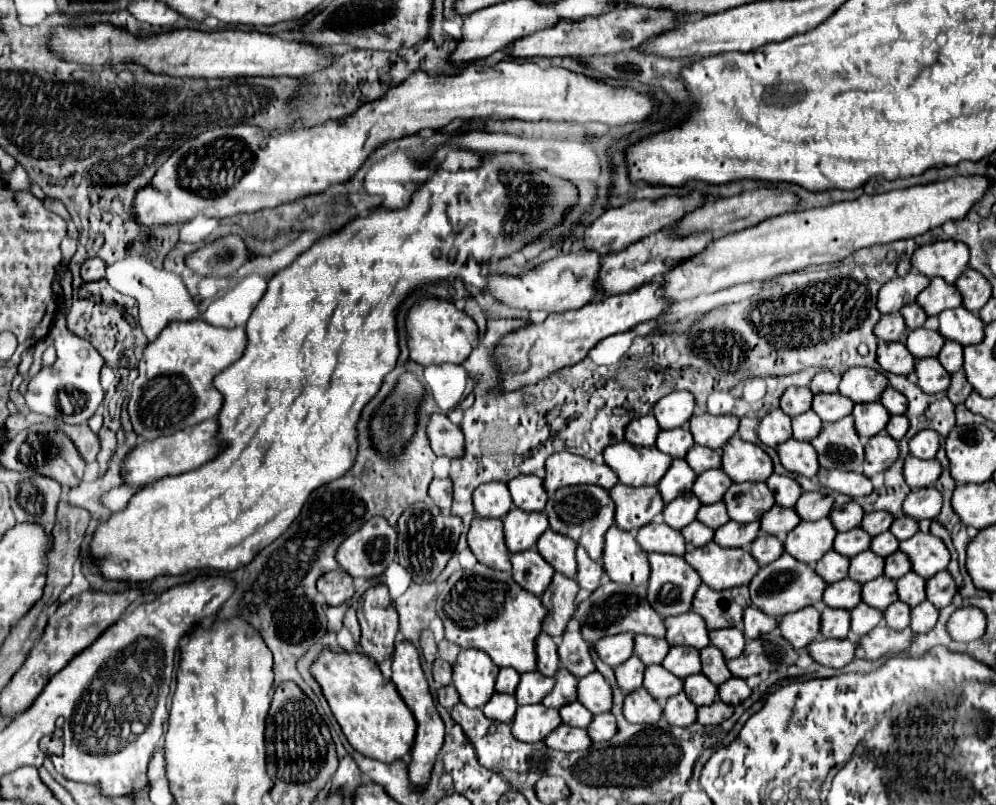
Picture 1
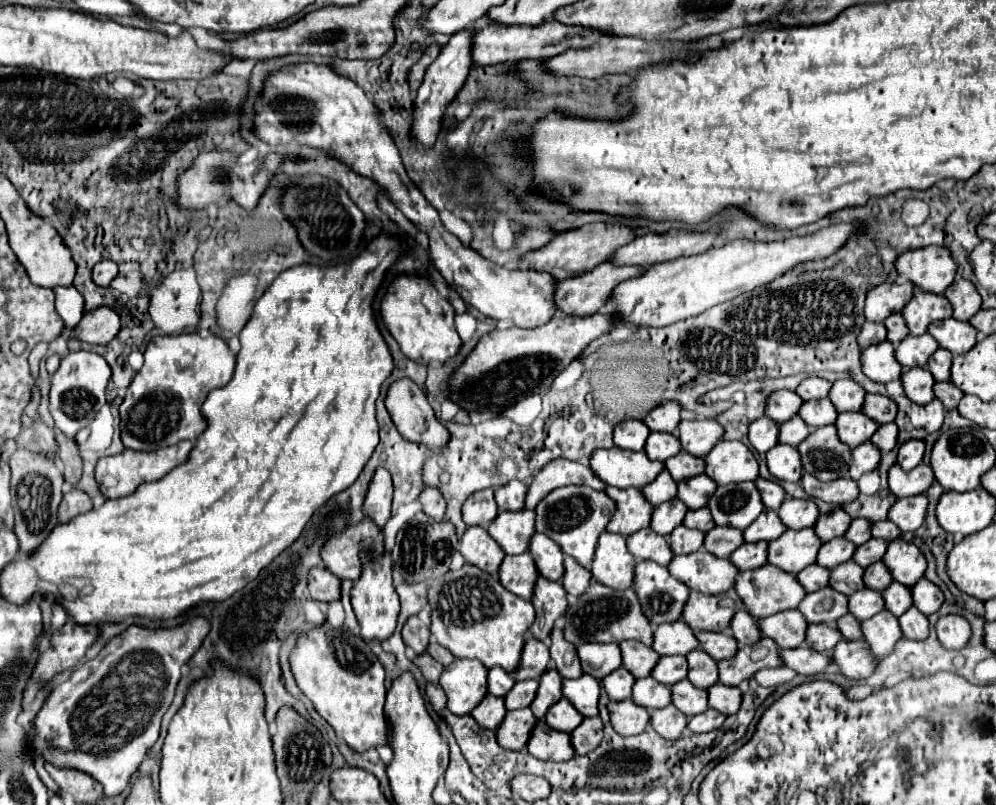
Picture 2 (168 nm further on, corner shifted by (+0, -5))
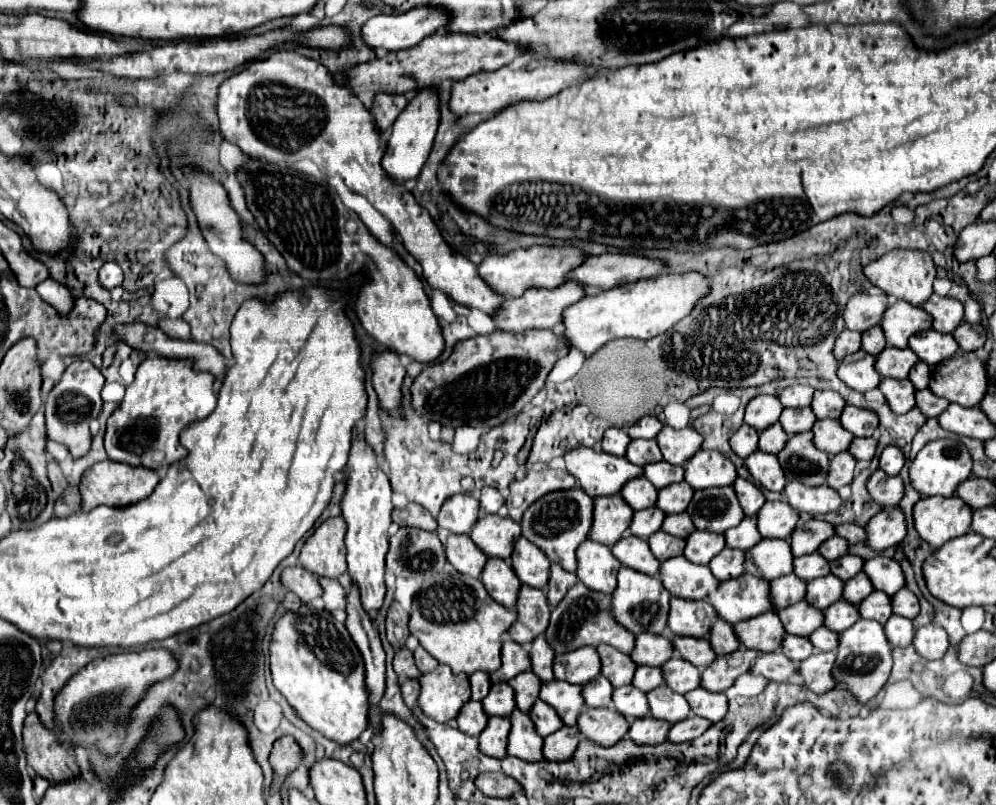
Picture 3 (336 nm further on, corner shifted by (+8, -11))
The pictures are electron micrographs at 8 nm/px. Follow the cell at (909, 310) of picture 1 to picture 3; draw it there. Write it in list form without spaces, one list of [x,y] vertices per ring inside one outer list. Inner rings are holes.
[[[878,325],[862,333],[862,351],[876,355],[876,353],[880,353],[880,349],[884,349],[884,347],[886,347],[886,339],[884,339],[882,329],[880,329]]]

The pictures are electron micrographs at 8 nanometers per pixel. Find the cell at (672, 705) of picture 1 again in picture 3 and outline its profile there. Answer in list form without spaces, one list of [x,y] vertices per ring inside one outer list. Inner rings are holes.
[[[646,715],[630,723],[628,737],[638,745],[656,745],[666,741],[668,731],[670,731],[668,721],[660,721],[660,719],[654,719],[652,715]]]

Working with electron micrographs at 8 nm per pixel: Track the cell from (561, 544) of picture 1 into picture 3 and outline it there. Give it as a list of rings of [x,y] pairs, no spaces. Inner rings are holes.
[[[520,537],[514,545],[510,565],[522,583],[536,589],[544,589],[548,585],[550,561],[544,553],[540,553],[540,549],[536,549],[536,545],[524,541],[524,537]]]

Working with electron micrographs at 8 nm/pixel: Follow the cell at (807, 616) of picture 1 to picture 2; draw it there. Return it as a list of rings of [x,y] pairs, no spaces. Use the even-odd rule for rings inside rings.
[[[782,611],[760,621],[760,631],[774,639],[780,649],[800,647],[806,639],[808,621],[800,615],[800,611]]]

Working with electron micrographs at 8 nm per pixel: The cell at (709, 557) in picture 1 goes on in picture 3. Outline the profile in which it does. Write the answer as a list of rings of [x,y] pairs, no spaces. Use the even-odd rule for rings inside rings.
[[[682,555],[666,559],[660,565],[660,573],[662,585],[670,591],[672,597],[706,599],[718,587],[718,579],[712,575],[708,565],[690,563]]]

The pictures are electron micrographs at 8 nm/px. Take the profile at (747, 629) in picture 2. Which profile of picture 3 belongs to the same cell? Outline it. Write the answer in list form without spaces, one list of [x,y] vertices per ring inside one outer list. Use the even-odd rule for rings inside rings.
[[[716,619],[716,621],[714,621],[714,625],[712,625],[712,629],[710,629],[708,641],[710,641],[712,651],[714,651],[716,655],[728,655],[728,653],[736,651],[738,645],[740,645],[738,639],[736,639],[736,635],[734,635],[732,625],[728,625],[728,623],[722,621],[722,619]]]

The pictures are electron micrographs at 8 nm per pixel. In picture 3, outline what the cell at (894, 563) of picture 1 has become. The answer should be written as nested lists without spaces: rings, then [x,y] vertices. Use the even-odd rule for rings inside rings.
[[[862,571],[862,573],[858,573],[856,577],[852,577],[852,579],[848,579],[848,581],[844,583],[842,599],[846,599],[846,601],[852,603],[852,605],[860,605],[860,601],[862,601],[864,597],[868,597],[872,591],[874,591],[874,589],[872,589],[872,583],[868,581],[866,573]]]

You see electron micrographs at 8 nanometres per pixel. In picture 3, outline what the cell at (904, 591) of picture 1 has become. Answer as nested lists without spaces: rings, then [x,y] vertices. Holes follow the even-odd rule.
[[[872,591],[860,605],[858,605],[858,613],[862,619],[872,619],[878,623],[886,623],[888,617],[892,615],[892,607],[890,607],[890,597],[884,597],[884,593],[880,591]]]

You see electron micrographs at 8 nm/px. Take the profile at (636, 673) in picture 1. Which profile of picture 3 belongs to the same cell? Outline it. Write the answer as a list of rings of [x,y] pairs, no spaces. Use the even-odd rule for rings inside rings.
[[[602,675],[582,685],[582,697],[586,707],[608,707],[612,703],[612,691],[612,685]]]

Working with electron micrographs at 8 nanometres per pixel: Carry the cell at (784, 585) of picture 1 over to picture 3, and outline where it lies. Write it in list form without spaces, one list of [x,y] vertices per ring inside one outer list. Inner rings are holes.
[[[748,573],[718,583],[716,591],[712,591],[706,601],[716,609],[718,617],[730,625],[772,611],[772,603],[768,599],[768,581]]]

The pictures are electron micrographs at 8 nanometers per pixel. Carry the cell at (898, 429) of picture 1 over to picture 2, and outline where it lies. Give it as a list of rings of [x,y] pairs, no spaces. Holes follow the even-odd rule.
[[[886,423],[886,425],[880,425],[878,427],[878,431],[872,435],[872,443],[880,449],[880,451],[890,451],[890,449],[894,449],[896,447],[896,435],[898,435],[898,431],[896,431],[896,425],[894,423]]]

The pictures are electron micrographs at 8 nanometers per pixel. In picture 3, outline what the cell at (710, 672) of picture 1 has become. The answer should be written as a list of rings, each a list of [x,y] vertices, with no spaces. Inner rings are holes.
[[[680,657],[668,659],[660,669],[664,673],[664,683],[678,695],[686,695],[688,691],[700,687],[698,667],[694,667],[692,663],[684,661]]]

